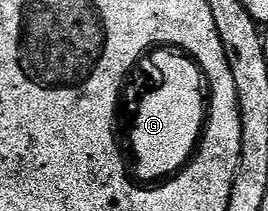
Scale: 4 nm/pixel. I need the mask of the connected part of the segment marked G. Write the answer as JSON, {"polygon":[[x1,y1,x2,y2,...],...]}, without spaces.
{"polygon":[[166,39,142,43,142,47,135,52,134,59,130,60,118,91,117,153,121,154,125,180,133,187,144,190,157,190,158,187,164,187,174,179,184,176,184,173,187,173,194,164,196,155,200,154,211,122,211,115,204,115,204,113,212,113,213,93,211,76,202,77,200,79,202,85,198,89,196,73,207,73,203,61,200,61,187,46]]}

